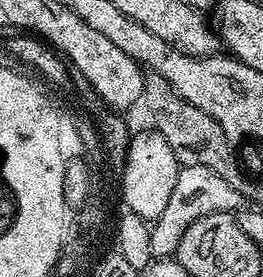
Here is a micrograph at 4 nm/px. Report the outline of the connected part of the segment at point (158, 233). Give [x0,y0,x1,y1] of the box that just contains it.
[150,166,243,258]

